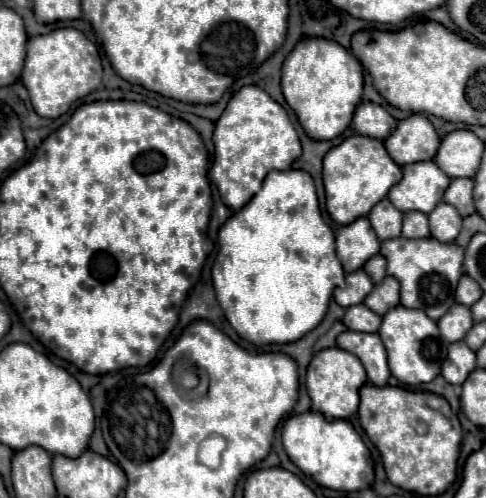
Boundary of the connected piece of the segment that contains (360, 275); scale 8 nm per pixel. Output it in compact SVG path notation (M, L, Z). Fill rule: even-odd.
M360 269L352 275L346 275L346 287L334 291L334 301L340 307L352 307L356 303L362 303L366 295L372 291L374 283L368 279L368 275Z

